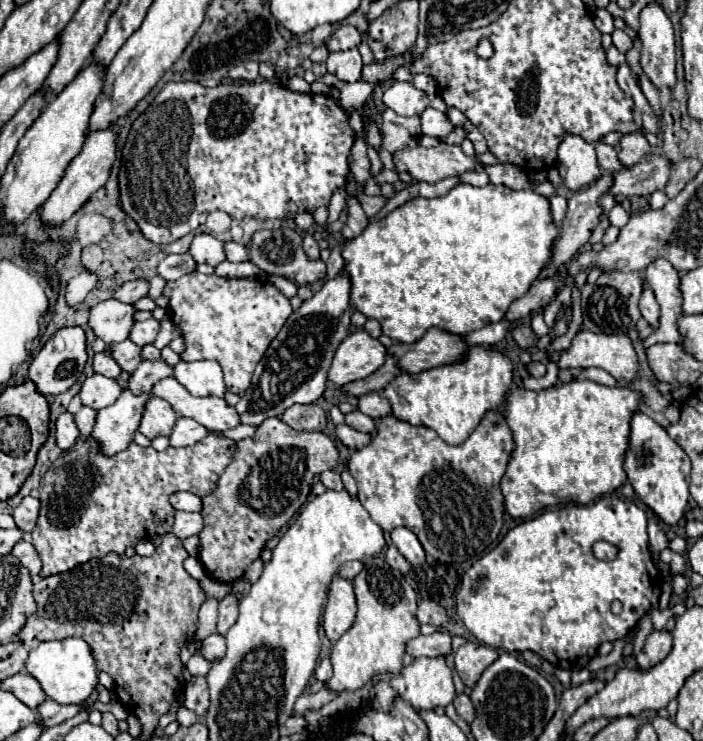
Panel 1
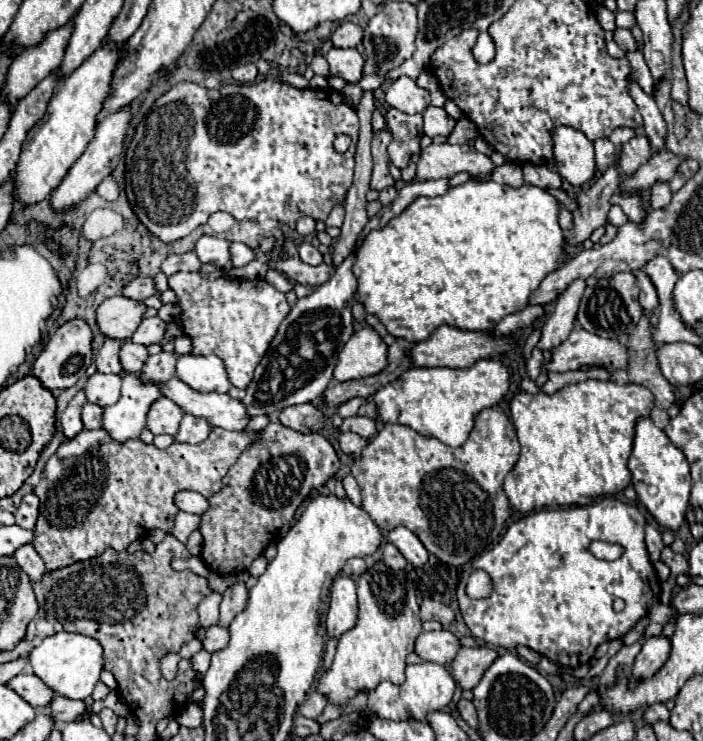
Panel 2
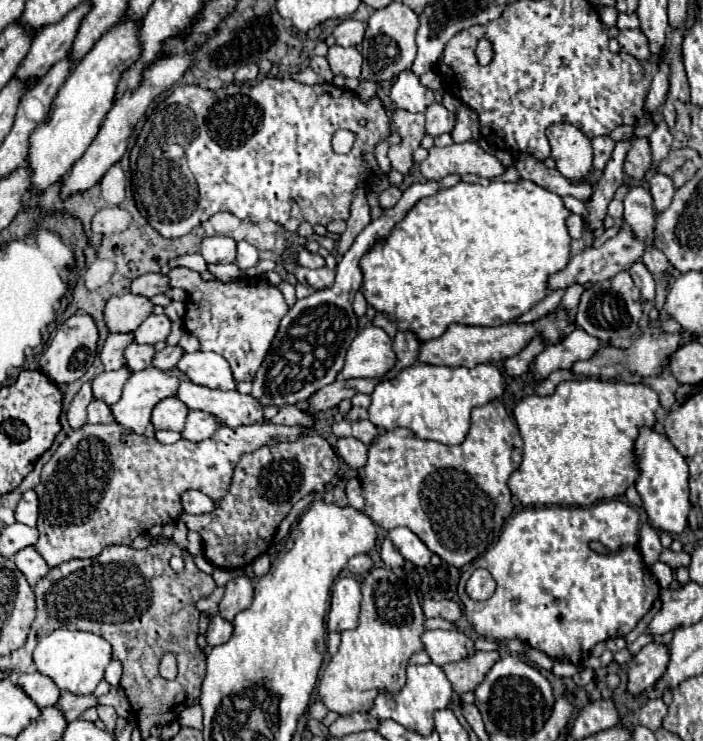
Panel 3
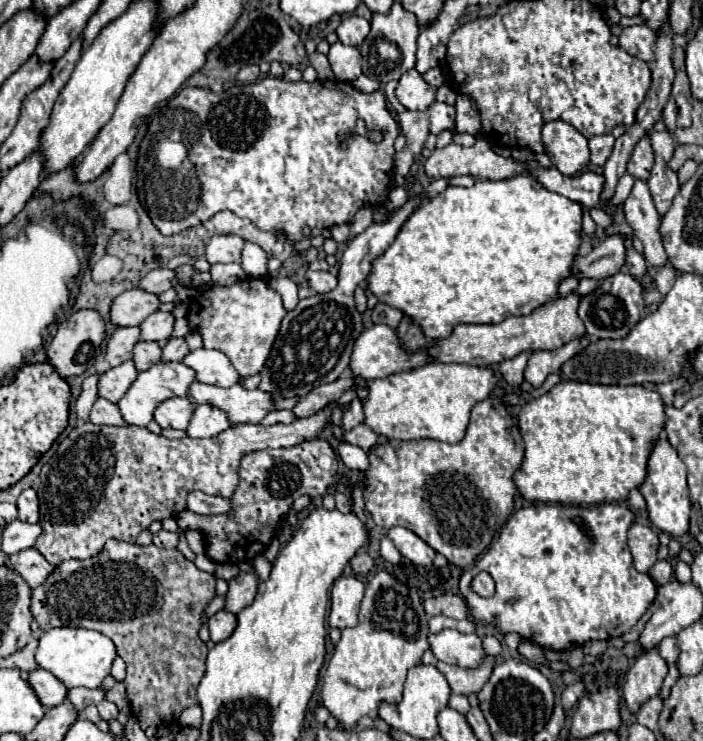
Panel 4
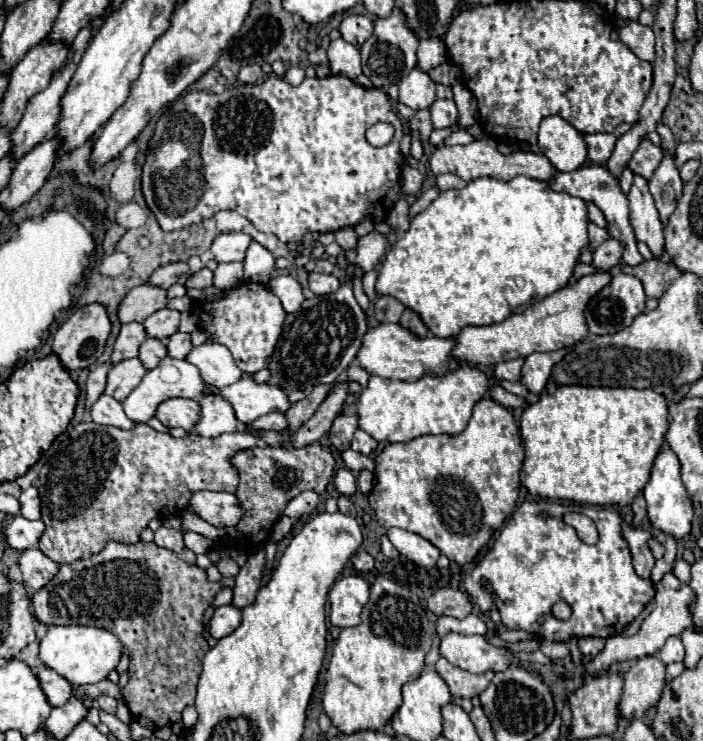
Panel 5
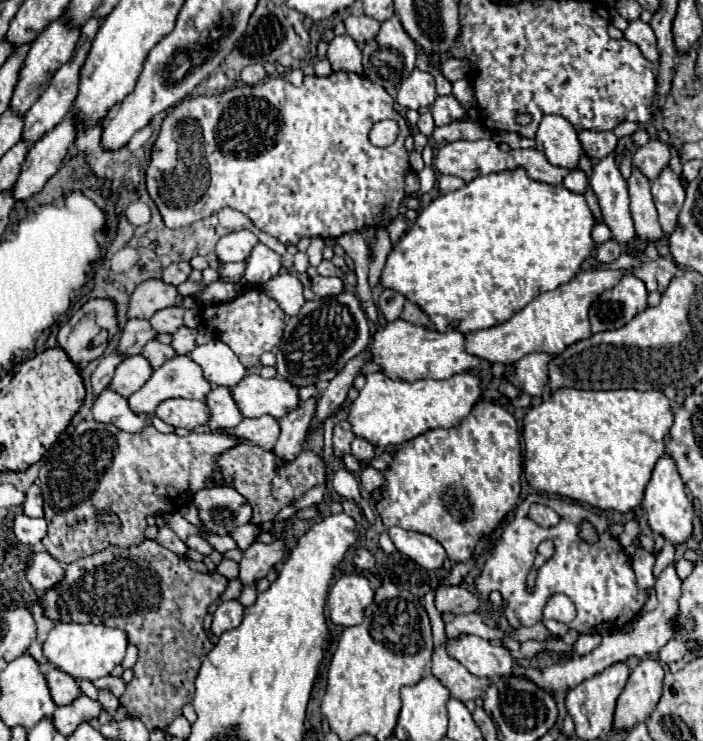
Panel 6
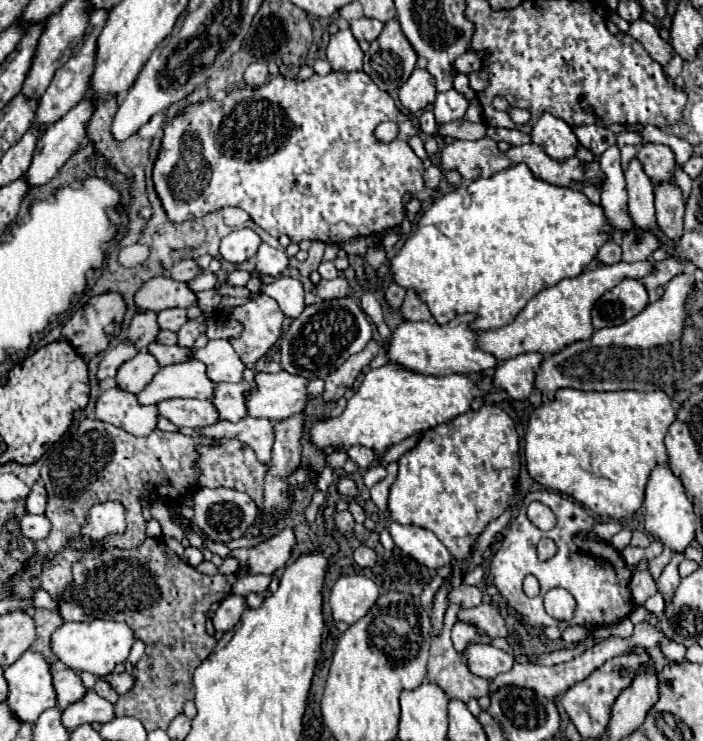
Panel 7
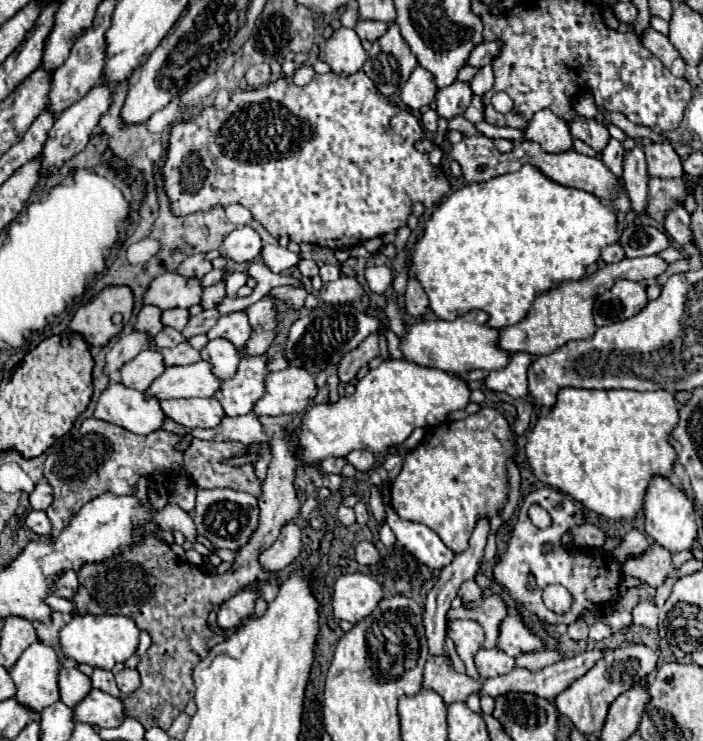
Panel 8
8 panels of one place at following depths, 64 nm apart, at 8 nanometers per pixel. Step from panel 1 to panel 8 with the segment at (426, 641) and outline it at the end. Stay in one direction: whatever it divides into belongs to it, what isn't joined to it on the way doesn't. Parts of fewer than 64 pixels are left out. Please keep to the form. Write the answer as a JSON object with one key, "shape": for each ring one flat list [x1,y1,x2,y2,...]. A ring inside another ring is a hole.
{"shape":[[480,648,474,654,474,664,476,664,480,678,486,680,486,678,500,676,504,672,510,672,514,668,514,658,508,656,506,652,502,652,500,648,492,648,492,650]]}

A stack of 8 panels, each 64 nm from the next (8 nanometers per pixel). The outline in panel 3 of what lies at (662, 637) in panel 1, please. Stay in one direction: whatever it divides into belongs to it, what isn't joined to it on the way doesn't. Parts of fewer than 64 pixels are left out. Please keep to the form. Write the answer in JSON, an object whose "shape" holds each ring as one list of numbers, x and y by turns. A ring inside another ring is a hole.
{"shape":[[662,642,646,644,632,660,628,672,628,690,632,694,642,694,644,690,652,688,652,684,656,684,656,680,664,674,668,658,670,652,666,644]]}

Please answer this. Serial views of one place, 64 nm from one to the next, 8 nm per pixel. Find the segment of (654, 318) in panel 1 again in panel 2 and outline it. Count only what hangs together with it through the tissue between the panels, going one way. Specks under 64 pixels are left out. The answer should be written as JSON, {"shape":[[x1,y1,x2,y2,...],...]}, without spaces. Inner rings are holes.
{"shape":[[642,270,636,272,636,280,638,280,638,288,640,288,640,306,650,316,658,308,658,298,656,298,654,284,648,280,648,276]]}

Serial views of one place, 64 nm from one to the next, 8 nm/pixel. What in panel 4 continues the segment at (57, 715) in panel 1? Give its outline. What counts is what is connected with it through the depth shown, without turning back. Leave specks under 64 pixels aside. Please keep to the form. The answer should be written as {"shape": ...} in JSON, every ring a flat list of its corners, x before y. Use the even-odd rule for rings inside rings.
{"shape":[[72,688,72,690,68,690,66,700,74,706,74,710,78,714,82,714,86,706,98,704,100,700,104,700,104,690,102,688,94,688,94,690,88,690,88,688]]}

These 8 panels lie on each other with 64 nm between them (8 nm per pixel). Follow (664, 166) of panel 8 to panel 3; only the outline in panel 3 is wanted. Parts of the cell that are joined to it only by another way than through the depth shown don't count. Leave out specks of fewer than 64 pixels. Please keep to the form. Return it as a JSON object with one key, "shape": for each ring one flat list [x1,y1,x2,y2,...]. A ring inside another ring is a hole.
{"shape":[[634,138,628,150,628,156,624,160,624,172,632,180,640,182,644,172,652,166,652,152,646,138]]}

